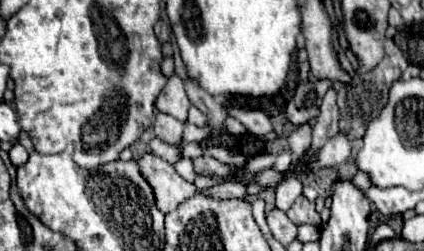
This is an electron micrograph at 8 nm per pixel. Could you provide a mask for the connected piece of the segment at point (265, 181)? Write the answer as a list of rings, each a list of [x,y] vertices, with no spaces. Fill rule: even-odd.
[[[273,167],[271,169],[263,169],[263,171],[259,171],[255,175],[255,183],[261,185],[263,189],[277,189],[279,183],[281,183],[281,179],[283,179],[283,173],[275,171]]]

